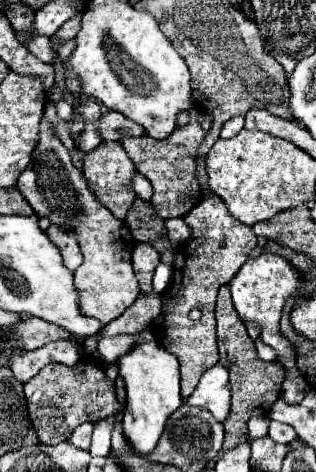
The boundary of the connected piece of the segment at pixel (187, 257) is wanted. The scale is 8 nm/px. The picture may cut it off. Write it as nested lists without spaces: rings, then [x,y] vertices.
[[[207,195],[183,217],[183,221],[189,225],[191,237],[175,251],[175,283],[161,295],[163,307],[159,315],[159,329],[155,329],[153,321],[149,331],[179,359],[181,397],[185,399],[197,387],[201,375],[219,361],[215,319],[217,293],[221,285],[229,285],[247,261],[251,249],[257,247],[257,235],[249,225],[231,217],[217,195]]]

